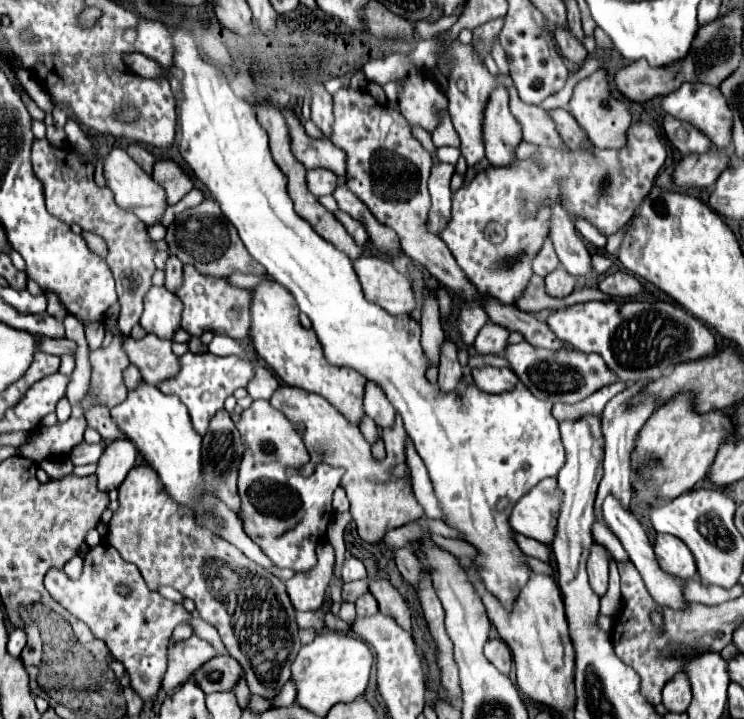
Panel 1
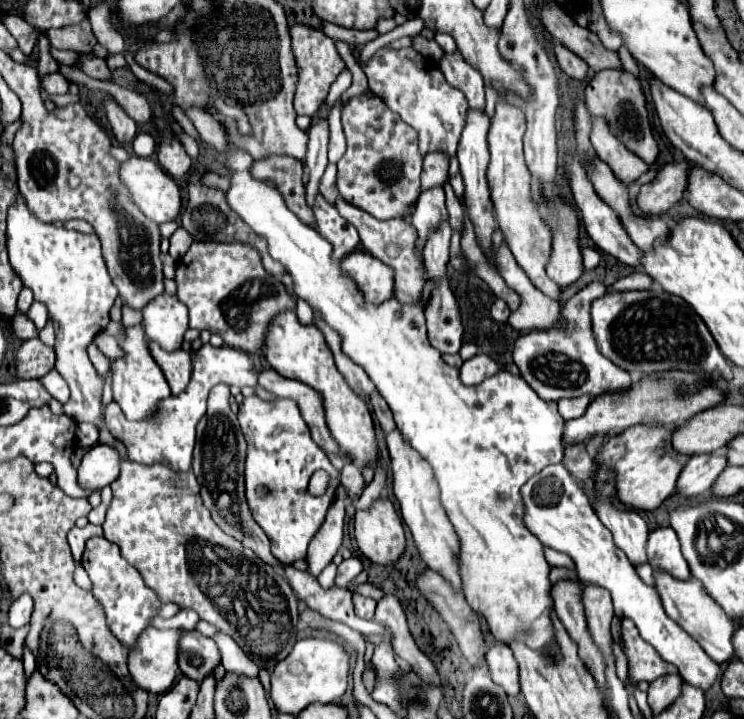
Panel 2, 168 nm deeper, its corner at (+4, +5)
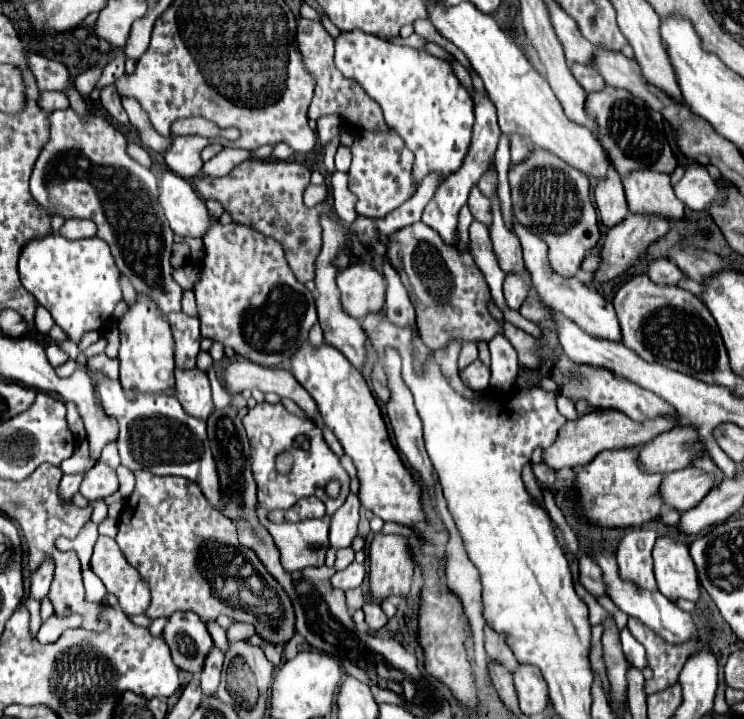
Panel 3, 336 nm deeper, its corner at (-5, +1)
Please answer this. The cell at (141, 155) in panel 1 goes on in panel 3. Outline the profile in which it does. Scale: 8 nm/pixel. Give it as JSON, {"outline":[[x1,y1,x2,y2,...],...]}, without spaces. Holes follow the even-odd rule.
{"outline":[[109,85,109,87,101,89,101,105,107,109,107,113,109,113,119,125,131,127,131,123,129,123,129,119,127,119,127,113,125,113,125,109,123,109,123,105,121,105,121,97,119,97,115,85]]}

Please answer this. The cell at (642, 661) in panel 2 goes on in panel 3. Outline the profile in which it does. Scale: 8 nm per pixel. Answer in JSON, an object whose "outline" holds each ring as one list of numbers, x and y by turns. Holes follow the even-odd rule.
{"outline":[[629,619,627,627,629,627,631,635,647,649,647,661,649,661,649,667,653,671,653,681,649,685,645,685,647,695,663,691,663,689,675,685,685,661,695,651,693,643,665,645,655,633,651,633,637,619]]}

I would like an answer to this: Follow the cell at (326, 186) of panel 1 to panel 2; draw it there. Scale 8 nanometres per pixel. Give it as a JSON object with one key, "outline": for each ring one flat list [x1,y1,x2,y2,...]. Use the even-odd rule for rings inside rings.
{"outline":[[334,163,328,165,328,169,326,169,326,173,324,173,322,181,320,181,320,193,324,195,324,199,328,203,334,205,334,201,338,197,338,189,336,189,336,165]]}

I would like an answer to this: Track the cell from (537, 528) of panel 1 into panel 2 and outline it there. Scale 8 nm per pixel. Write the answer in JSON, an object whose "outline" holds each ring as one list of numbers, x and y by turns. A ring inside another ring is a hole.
{"outline":[[562,463,546,467,544,471,528,479,528,483,522,487,522,497,526,505,524,523,530,527,530,531,546,547,568,553,574,559,576,573,584,585,598,585,606,589,612,595,614,613,618,617,632,619,640,631,640,637,648,641,664,661,676,665,680,677,686,683,708,691,710,685,720,677,718,663,714,663,706,655,706,651,702,651,698,641,686,635,686,631,666,615,658,591,654,587,648,587,638,577,624,551,614,547,610,531,602,525,582,487,574,481,568,469]]}

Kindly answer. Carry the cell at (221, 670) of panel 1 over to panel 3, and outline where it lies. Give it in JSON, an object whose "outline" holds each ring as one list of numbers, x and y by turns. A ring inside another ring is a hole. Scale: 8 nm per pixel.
{"outline":[[175,613,171,615,163,637,171,647,173,661,179,669,199,675,203,671,203,661,207,659,213,639,207,625,195,613]]}

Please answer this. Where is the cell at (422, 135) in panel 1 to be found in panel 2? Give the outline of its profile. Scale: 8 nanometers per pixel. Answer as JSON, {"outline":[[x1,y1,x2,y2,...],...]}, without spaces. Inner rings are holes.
{"outline":[[450,183,444,185,444,193,446,193,446,209,448,209,450,225,462,235,462,231,464,231,464,207,462,207,460,201,456,199]]}

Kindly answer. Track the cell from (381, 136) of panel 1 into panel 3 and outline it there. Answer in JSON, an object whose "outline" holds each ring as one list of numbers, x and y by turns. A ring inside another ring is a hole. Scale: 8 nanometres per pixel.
{"outline":[[359,131,351,147,353,163,349,169,349,189,357,197,355,211,369,219,383,219,395,207,411,199,419,187,413,179,413,161,415,157,407,151,407,145,395,131]]}

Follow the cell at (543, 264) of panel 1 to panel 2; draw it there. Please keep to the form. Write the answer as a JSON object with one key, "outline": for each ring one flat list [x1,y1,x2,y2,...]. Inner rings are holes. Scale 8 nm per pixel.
{"outline":[[498,101,496,115,492,119,490,131,488,131,488,145,490,145,490,167,488,167,488,181,492,191,492,203,494,203,494,215,496,221,504,233,504,241,508,243,514,259,518,265,526,271,528,279,538,287,544,295,548,295,554,301,560,301,562,287,548,279,544,265,550,257,552,247,552,233,542,219,538,205,534,203,530,195,530,173,524,161,522,151,522,137,526,131,526,119,522,109,514,109,506,101]]}

